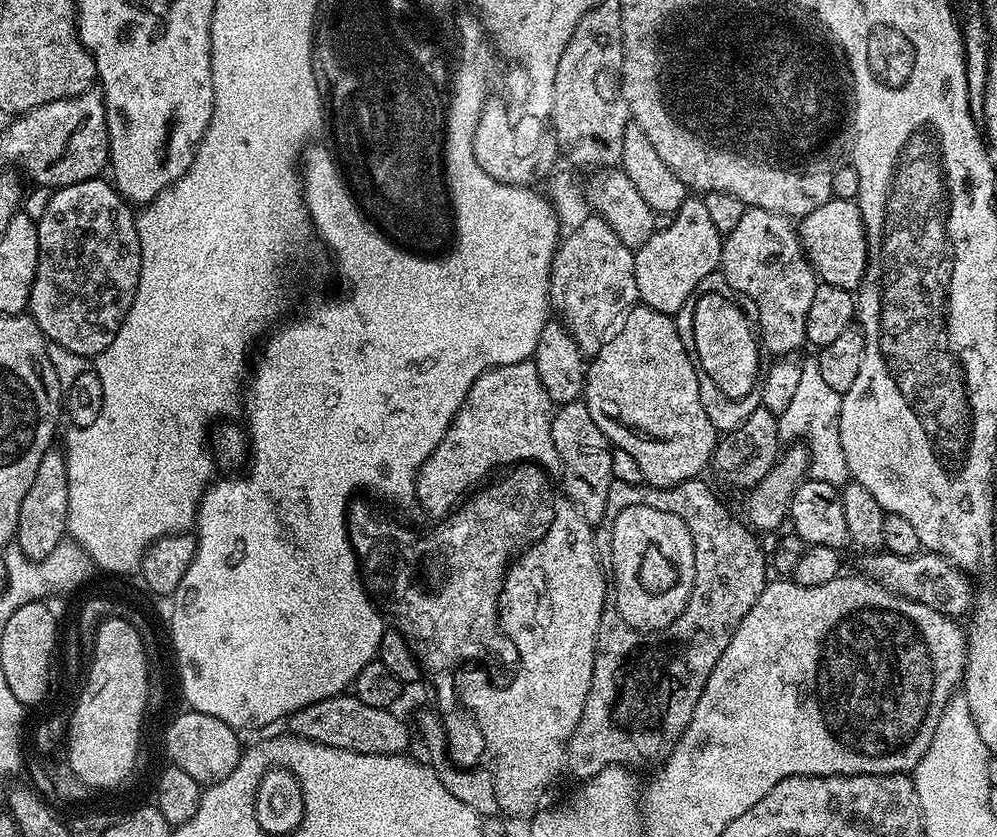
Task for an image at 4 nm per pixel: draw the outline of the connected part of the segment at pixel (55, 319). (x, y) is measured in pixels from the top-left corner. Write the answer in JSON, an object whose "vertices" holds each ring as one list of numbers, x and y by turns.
{"vertices":[[104,178,74,182,65,188,55,189,49,196,52,197,49,198,48,205,44,208,44,213,38,216,36,220,36,229,38,230,38,262,36,263,36,273,34,274,34,282,30,290,27,311,30,313,33,322,42,330,44,337,51,341,55,347,57,344,58,347,65,348,66,351,73,352,76,356,95,358,100,355,102,350,106,350,106,346,110,346,110,342,114,342,114,334,118,334,118,330,134,302,134,294,138,290,142,254,140,253,140,239,136,229,136,216,134,212,131,212,133,209,130,207,129,201,125,200,116,191,115,187]]}

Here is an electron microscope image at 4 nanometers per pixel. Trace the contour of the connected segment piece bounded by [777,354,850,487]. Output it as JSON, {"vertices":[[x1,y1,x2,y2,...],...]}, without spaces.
{"vertices":[[810,354,808,358,806,356,801,364,801,381,798,382,793,400,777,417,779,436,784,442,804,441,808,450,808,474,811,479,830,482,831,485,841,487,850,478,840,434,842,394,831,389,824,381,815,355]]}

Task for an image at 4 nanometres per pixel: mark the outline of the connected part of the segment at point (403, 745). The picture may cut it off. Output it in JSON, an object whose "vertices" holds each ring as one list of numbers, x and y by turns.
{"vertices":[[354,694,331,696,322,702,314,702,287,717,287,731,310,742,334,746,338,750,350,750,358,754,399,756,407,753,408,728,395,716,395,711,366,706]]}

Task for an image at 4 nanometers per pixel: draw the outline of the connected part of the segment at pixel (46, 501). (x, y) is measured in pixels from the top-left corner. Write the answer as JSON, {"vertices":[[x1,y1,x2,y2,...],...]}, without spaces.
{"vertices":[[53,446,49,448,46,454,42,454,42,463,38,465,38,474,34,474,34,483,31,484,29,492,26,493,26,498,22,498,22,510,18,510,18,530,16,531,15,543,20,546,24,555,28,556,32,561,38,561,46,558,48,554,61,540,65,539,68,531,68,479,66,478,66,458,63,451,59,447]]}

